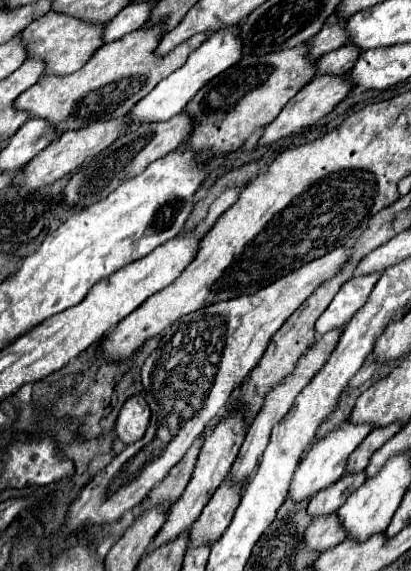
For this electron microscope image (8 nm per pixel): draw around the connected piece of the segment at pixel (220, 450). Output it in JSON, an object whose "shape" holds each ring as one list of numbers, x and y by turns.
{"shape":[[234,409,232,415,226,417,224,421,220,421,218,427,214,429,214,433,206,437,206,441,204,441,204,445,202,445,202,451,200,451,200,457,198,457,198,463,196,463,196,469,194,469,194,475,192,475,192,479,190,479,186,491,184,491,182,497,170,507,168,519,166,519,164,527,160,529,160,533,156,535,156,539,152,541,150,547,160,547,162,543,168,543,168,541,176,539,178,535,186,533,186,531,192,527,192,523,200,517,200,511,206,507,206,503,210,501,210,497,212,497,212,493,216,491,216,487,218,487,220,483,224,483,224,479,226,479,226,475,228,475,228,471,230,471,230,467,232,467,236,455,238,455,238,449,240,449,240,445,242,445,242,441,244,441,246,427,248,427,248,421,244,421,242,411]]}

